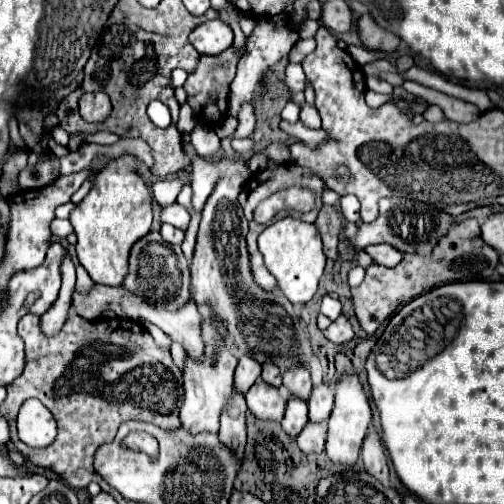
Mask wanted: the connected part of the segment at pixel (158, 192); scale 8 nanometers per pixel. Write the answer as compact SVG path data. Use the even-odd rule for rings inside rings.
M161 179L161 181L151 183L151 193L159 205L167 205L177 199L181 187L183 187L183 179L173 179L173 181Z

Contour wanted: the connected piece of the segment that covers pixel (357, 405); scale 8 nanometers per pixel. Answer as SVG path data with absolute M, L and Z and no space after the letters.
M345 373L337 381L335 405L333 405L333 411L329 417L329 433L327 433L327 445L325 445L329 459L335 463L343 463L347 467L355 465L359 451L361 451L363 437L367 435L369 423L371 423L371 407L369 407L369 399L365 395L363 383L357 373Z

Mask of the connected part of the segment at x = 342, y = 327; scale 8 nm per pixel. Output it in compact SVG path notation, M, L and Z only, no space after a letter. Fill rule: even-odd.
M341 315L339 319L335 319L335 321L329 325L329 329L325 331L325 337L327 337L329 341L337 343L337 345L343 345L343 343L351 341L353 335L355 335L355 333L353 333L353 327L351 327L351 323L349 323L349 319L347 319L345 315Z

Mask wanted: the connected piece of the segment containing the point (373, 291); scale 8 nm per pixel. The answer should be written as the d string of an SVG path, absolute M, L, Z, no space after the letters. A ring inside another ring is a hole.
M465 219L457 225L453 225L447 231L447 235L439 239L439 243L433 247L433 251L429 255L407 253L403 257L403 261L393 269L387 269L381 265L371 265L367 269L365 281L359 287L351 289L359 325L367 331L367 335L373 335L379 329L379 325L389 321L399 307L403 307L411 299L431 291L433 287L439 287L445 283L455 283L455 281L493 281L497 261L499 261L497 251L491 249L481 239L477 219Z

